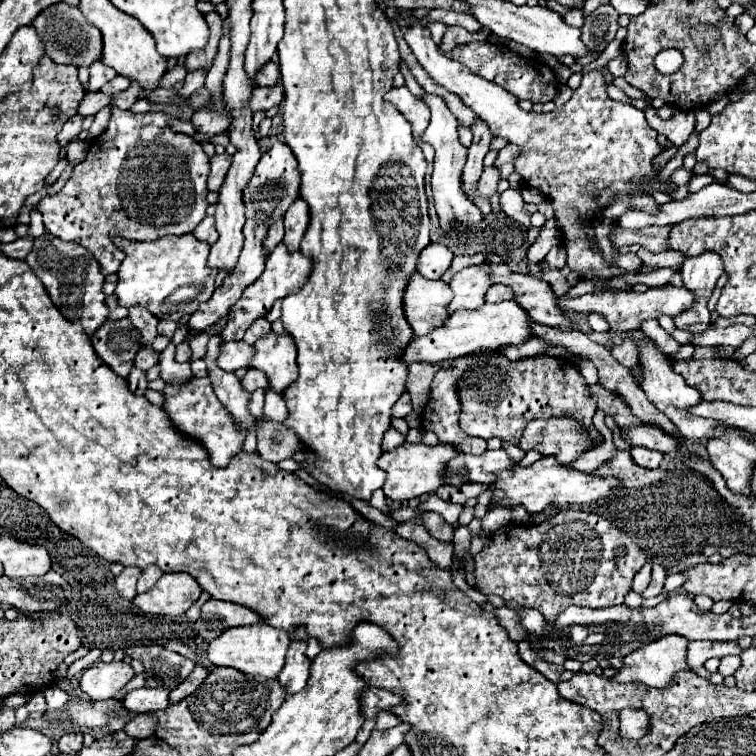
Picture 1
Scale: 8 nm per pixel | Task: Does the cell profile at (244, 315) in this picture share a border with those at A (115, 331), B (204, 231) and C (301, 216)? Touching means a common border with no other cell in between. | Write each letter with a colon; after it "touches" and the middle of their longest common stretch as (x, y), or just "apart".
A: apart
B: apart
C: touches (288, 248)

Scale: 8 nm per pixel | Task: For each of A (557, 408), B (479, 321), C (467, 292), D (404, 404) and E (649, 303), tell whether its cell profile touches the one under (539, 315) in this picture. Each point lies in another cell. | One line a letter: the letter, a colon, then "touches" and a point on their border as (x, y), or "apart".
A: apart
B: touches (524, 309)
C: touches (489, 274)
D: apart
E: touches (560, 306)

